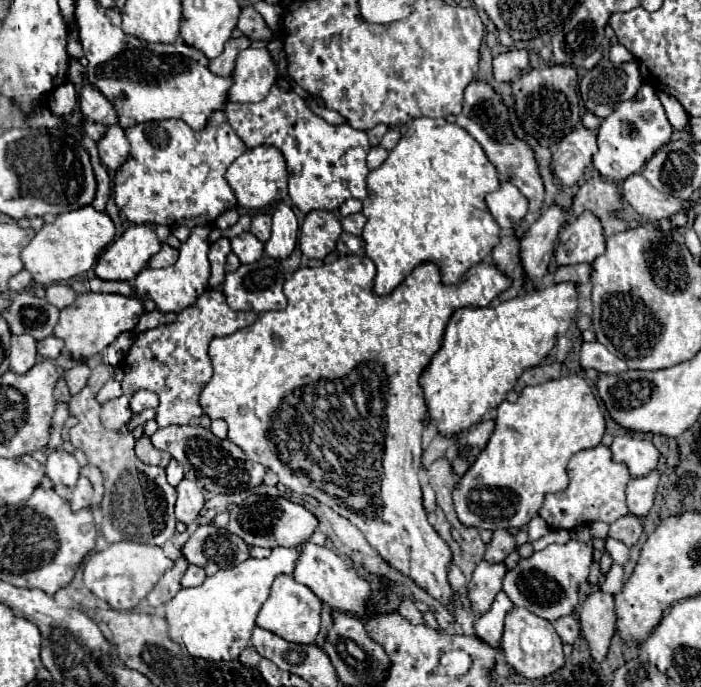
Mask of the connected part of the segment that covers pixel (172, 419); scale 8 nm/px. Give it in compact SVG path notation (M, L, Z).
M205 291L193 305L183 309L177 319L171 325L161 325L149 331L143 331L137 335L131 351L127 353L123 361L125 379L121 381L123 397L107 401L103 405L103 425L107 429L121 429L129 417L129 399L139 389L149 389L157 393L159 407L155 421L159 427L167 425L199 425L199 417L203 415L203 409L199 405L199 395L209 383L213 375L213 365L207 355L209 343L213 337L231 335L243 327L249 327L257 321L255 311L233 311L227 305L227 299L223 291Z

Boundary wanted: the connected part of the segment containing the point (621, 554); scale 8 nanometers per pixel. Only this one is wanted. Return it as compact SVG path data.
M609 537L609 539L605 541L605 549L607 549L609 555L613 557L613 561L619 563L619 565L625 565L625 563L629 561L629 551L631 551L631 547L627 547L625 543Z

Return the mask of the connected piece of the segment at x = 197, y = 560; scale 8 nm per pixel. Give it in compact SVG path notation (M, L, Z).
M209 523L197 527L197 531L183 545L181 555L191 565L203 567L207 575L213 575L219 569L227 569L249 559L249 547L239 535Z

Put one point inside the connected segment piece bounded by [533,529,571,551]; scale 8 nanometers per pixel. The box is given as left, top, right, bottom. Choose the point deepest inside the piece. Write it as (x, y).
(561, 536)

